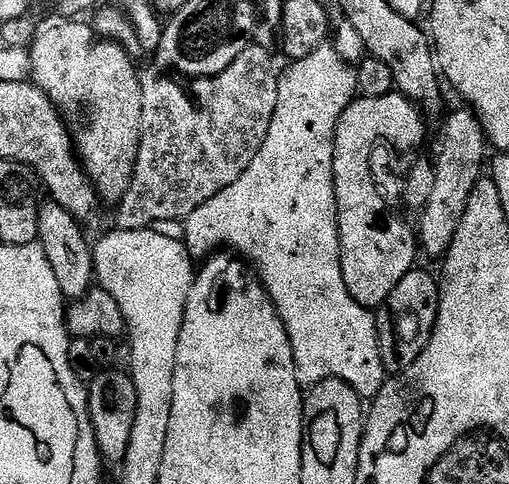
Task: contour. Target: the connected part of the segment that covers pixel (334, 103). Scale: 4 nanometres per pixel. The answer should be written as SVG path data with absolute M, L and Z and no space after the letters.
M347 20L341 21L341 26L338 30L336 38L336 48L330 42L320 44L307 55L306 58L295 60L289 63L288 68L279 73L278 77L278 102L276 110L274 110L273 118L271 120L268 134L263 142L263 146L259 149L256 156L246 170L240 175L236 182L226 186L226 190L222 190L218 194L214 194L214 198L207 200L202 206L198 206L198 210L194 210L183 221L184 234L182 233L182 241L185 247L188 248L189 254L193 258L208 258L213 255L223 244L229 244L241 257L247 258L254 265L255 271L258 273L260 283L263 284L268 296L272 299L272 305L276 307L276 312L280 316L280 321L284 324L286 334L290 338L290 346L294 350L294 362L296 363L296 372L300 376L301 385L311 386L313 384L320 384L323 380L337 380L346 381L357 394L359 394L361 401L371 402L376 399L376 395L382 390L386 379L386 365L384 360L380 357L380 333L378 331L378 320L376 320L371 311L363 308L357 300L352 297L350 290L344 281L342 274L342 266L340 265L340 225L339 212L337 210L336 187L333 182L333 140L336 137L337 123L342 114L349 107L357 95L357 82L355 69L344 61L353 60L359 61L366 52L362 38L358 30L354 29L352 23Z

